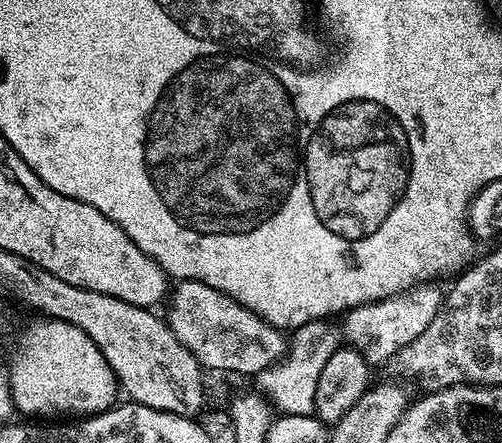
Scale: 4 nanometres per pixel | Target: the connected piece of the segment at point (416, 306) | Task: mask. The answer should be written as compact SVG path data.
M432 281L417 282L400 293L348 310L342 317L343 340L358 350L367 359L369 366L376 367L383 361L391 362L397 351L426 331L443 304L443 290L436 285L439 284Z

